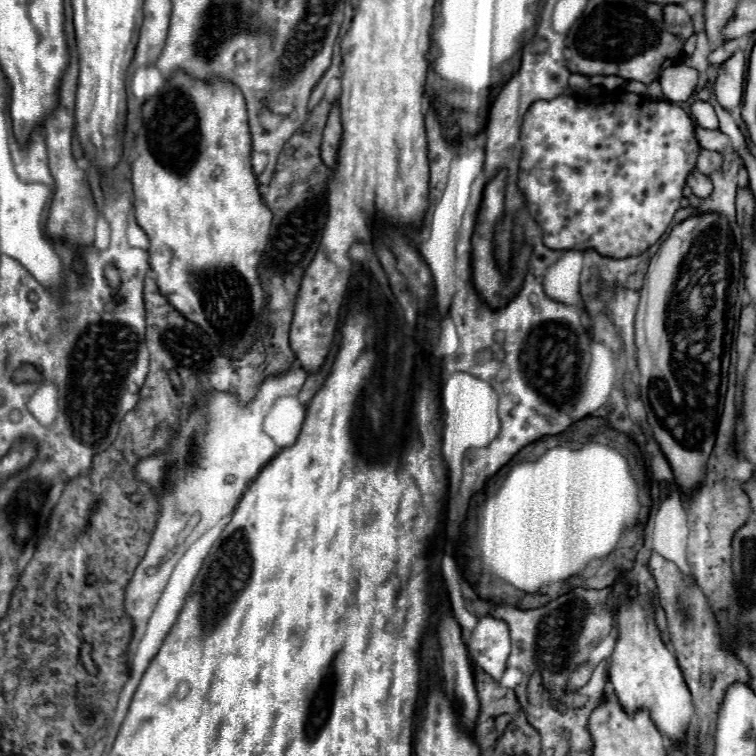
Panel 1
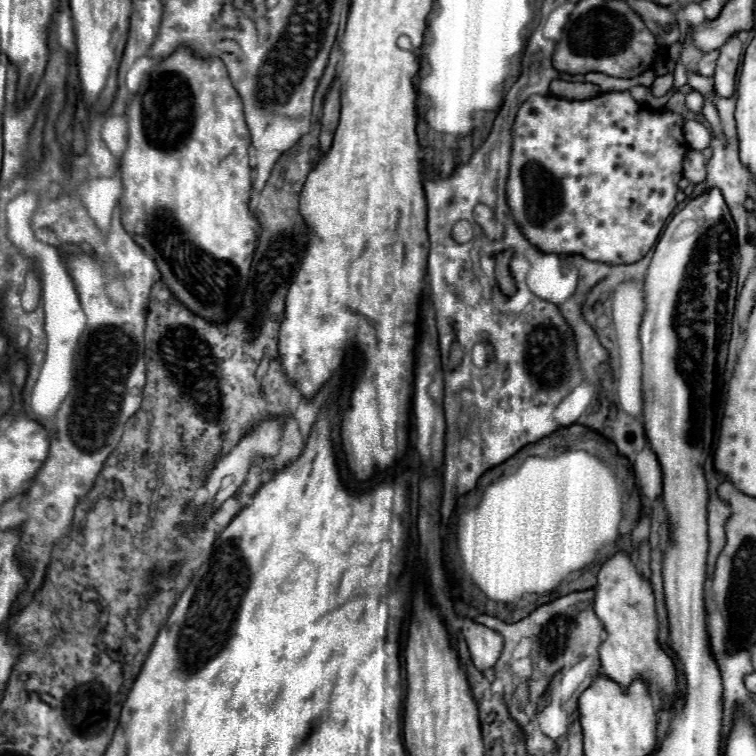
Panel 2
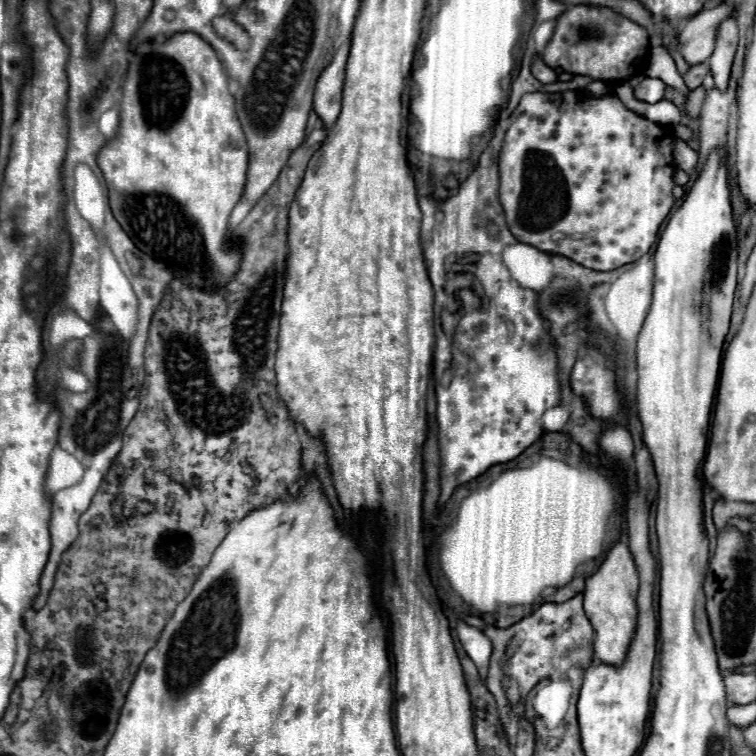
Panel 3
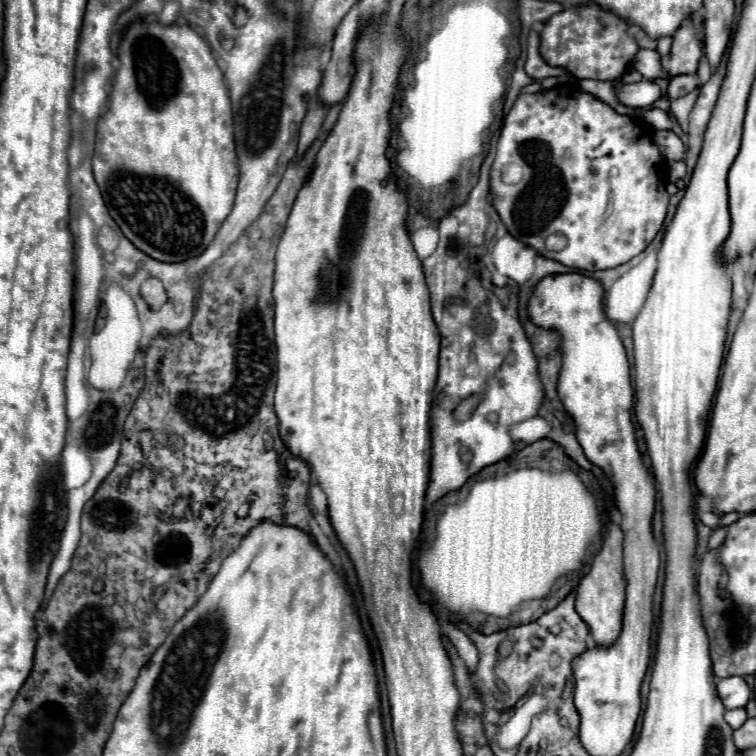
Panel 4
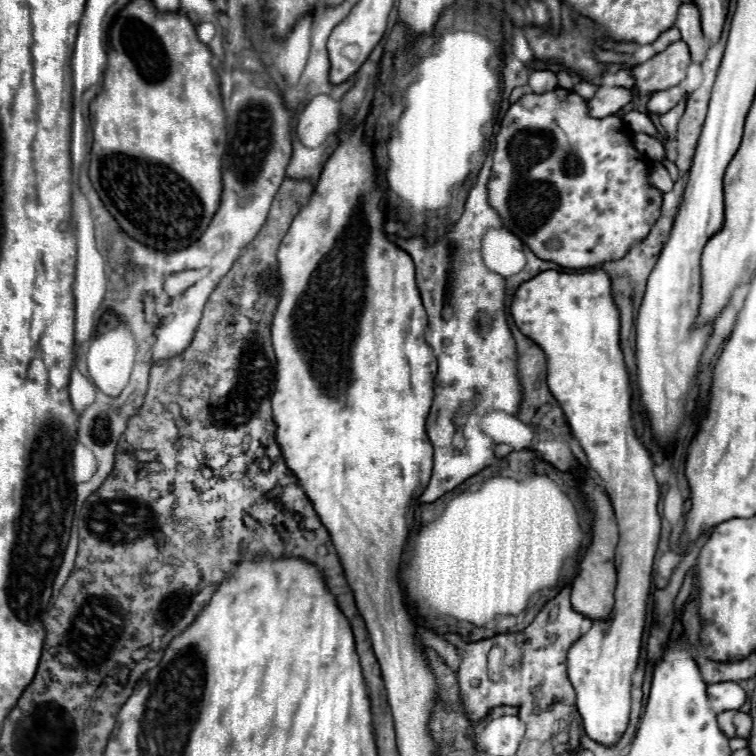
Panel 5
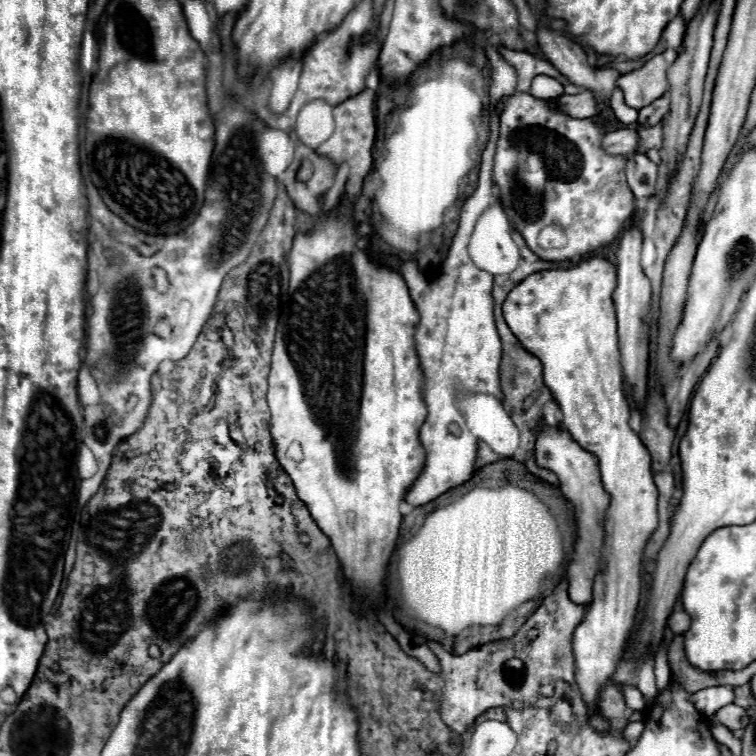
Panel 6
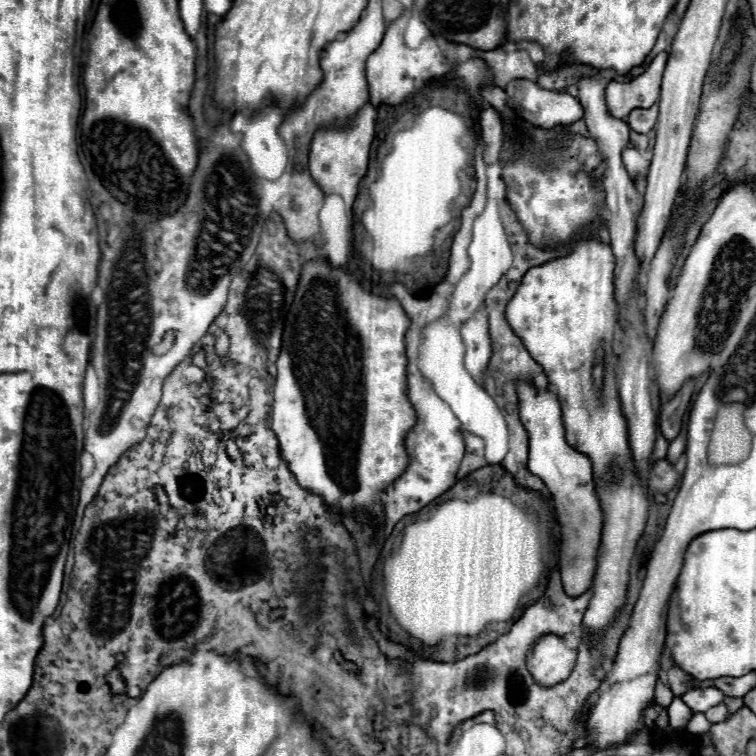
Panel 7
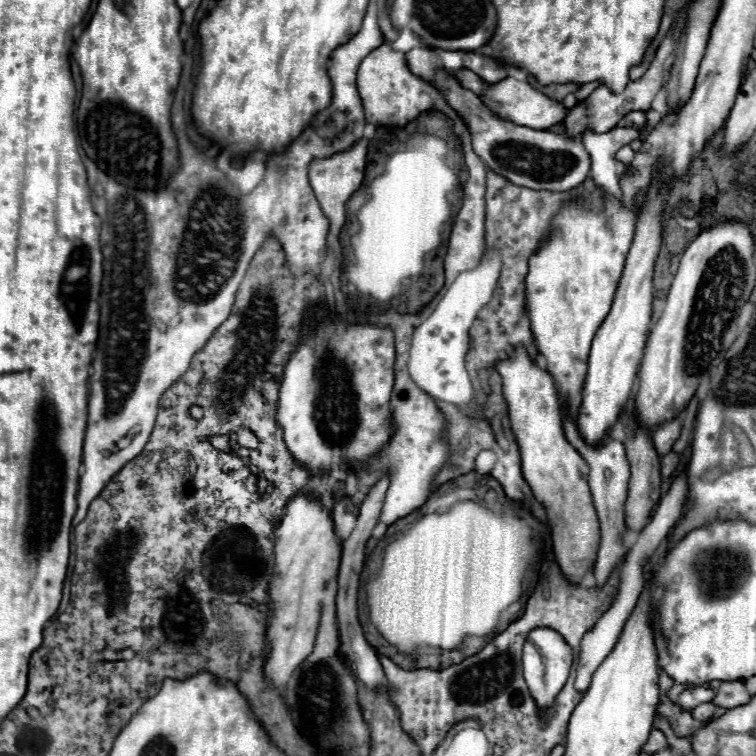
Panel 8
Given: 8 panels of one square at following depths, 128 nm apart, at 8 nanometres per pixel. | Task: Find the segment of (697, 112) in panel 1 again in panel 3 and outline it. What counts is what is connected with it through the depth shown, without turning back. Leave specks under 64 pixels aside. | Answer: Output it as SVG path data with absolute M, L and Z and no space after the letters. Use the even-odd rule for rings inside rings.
M650 48L650 62L648 68L644 72L648 78L658 78L662 80L666 86L674 86L678 88L684 96L688 96L688 88L682 84L682 76L676 70L674 60L670 58L670 54L666 52L666 48Z

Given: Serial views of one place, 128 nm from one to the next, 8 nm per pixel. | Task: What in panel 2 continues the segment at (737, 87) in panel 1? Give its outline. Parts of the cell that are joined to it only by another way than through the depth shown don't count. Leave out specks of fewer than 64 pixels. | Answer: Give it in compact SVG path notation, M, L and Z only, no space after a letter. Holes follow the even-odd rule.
M734 34L720 48L720 56L714 72L714 90L722 98L730 98L734 92L734 78L736 78L740 56L742 56L742 42Z

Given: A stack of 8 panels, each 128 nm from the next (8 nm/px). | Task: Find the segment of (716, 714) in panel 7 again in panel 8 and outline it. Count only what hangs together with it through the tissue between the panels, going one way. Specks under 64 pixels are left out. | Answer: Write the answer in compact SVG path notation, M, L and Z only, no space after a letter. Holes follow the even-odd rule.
M706 702L706 704L700 704L700 706L696 706L696 708L692 708L692 716L696 718L696 720L704 720L704 722L708 722L710 718L712 718L712 714L714 714L714 704L712 702Z

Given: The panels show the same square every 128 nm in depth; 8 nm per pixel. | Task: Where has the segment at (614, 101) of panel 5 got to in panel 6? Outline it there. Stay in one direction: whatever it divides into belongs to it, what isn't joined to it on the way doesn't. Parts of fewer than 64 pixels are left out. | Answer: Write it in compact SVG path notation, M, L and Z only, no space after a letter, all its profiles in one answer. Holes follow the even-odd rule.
M582 92L582 94L562 94L554 98L556 110L562 114L568 114L572 118L592 118L598 114L598 102L594 100L592 92Z

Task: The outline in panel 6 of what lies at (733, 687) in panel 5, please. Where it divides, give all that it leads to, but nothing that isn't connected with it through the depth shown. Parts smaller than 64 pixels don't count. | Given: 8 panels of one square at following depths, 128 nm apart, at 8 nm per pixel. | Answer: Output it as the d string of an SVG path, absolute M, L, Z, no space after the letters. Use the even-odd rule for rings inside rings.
M728 686L704 688L704 690L698 690L696 694L692 694L692 696L690 696L690 702L692 702L704 716L712 716L718 708L734 702L734 690L728 688Z

